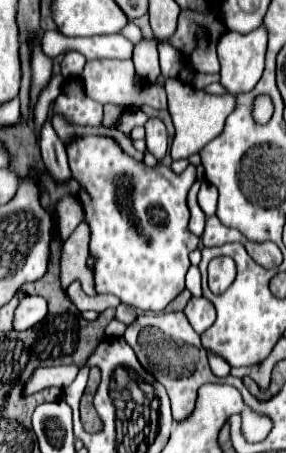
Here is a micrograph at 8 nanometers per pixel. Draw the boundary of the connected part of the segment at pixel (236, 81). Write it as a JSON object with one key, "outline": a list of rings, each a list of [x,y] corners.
{"outline":[[[259,27],[247,35],[229,31],[217,45],[221,61],[219,83],[227,93],[237,95],[251,91],[263,74],[267,51],[265,27]]]}

